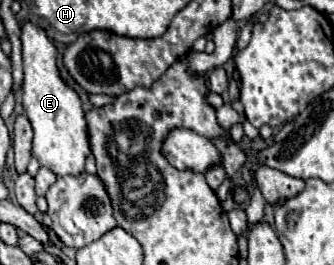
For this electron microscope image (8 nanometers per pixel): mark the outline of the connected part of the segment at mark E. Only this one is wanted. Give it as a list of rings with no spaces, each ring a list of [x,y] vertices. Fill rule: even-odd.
[[[33,21],[21,27],[23,45],[23,107],[33,127],[33,155],[43,167],[49,167],[55,175],[77,175],[85,169],[85,157],[89,155],[89,141],[85,135],[87,121],[83,117],[81,99],[71,89],[57,67],[57,47],[47,37],[45,29]]]

